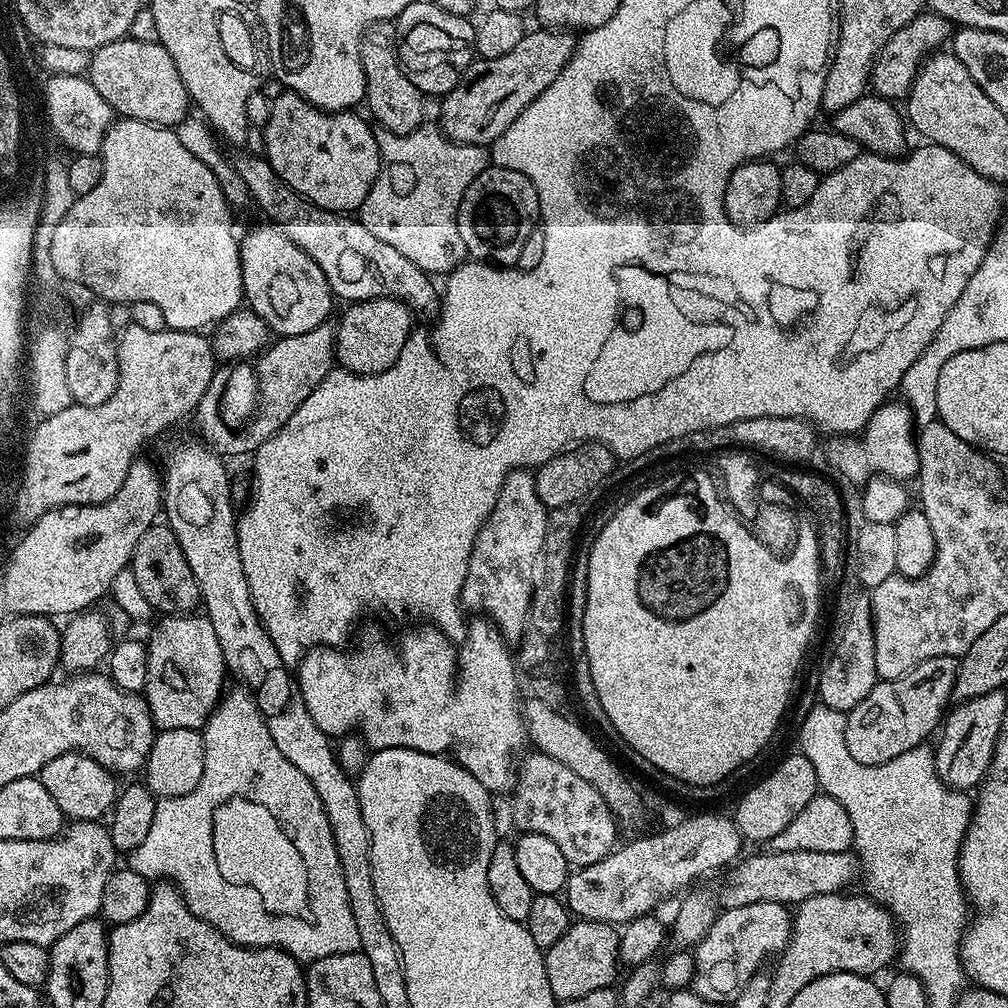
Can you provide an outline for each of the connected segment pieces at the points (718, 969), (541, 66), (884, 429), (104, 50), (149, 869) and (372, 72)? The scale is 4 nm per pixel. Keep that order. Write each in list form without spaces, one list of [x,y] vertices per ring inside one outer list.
[[[754,902],[737,908],[724,908],[717,915],[714,926],[706,930],[706,938],[698,942],[694,949],[694,978],[690,988],[698,998],[706,998],[706,1002],[714,1002],[717,1006],[731,1005],[732,1001],[742,994],[742,986],[754,978],[754,974],[765,967],[768,956],[775,957],[783,952],[792,933],[793,913],[783,904],[774,902]]]
[[[568,30],[540,31],[544,32],[525,31],[522,42],[518,42],[518,46],[510,50],[510,54],[502,54],[502,58],[473,59],[470,67],[462,74],[460,84],[454,86],[454,90],[447,92],[439,101],[438,124],[449,140],[459,144],[492,145],[506,130],[506,126],[510,126],[510,122],[514,122],[514,118],[518,118],[518,114],[522,114],[522,110],[526,110],[526,106],[530,106],[530,102],[534,102],[534,98],[538,98],[538,94],[542,94],[542,90],[546,90],[546,86],[550,86],[550,82],[554,82],[558,74],[562,74],[566,62],[570,62],[572,53],[576,50],[577,37]]]
[[[886,402],[870,418],[870,422],[864,427],[863,432],[855,436],[845,435],[836,438],[829,446],[828,452],[836,459],[836,468],[857,486],[878,477],[886,476],[890,480],[908,482],[915,477],[920,470],[918,462],[918,450],[916,449],[917,433],[914,431],[912,412],[903,402]]]
[[[133,38],[115,40],[91,53],[86,77],[102,94],[117,117],[141,120],[147,124],[177,126],[189,115],[186,86],[174,66],[174,58],[156,40]]]
[[[248,690],[229,691],[216,706],[207,724],[202,729],[205,744],[205,769],[202,770],[201,781],[194,790],[184,797],[166,797],[157,799],[154,810],[154,822],[142,841],[142,846],[127,857],[127,867],[133,868],[142,878],[149,882],[167,882],[180,892],[186,906],[195,916],[202,918],[210,926],[217,928],[228,940],[240,944],[243,948],[280,948],[288,952],[295,960],[311,962],[330,958],[334,954],[346,954],[359,949],[358,929],[354,923],[354,914],[350,914],[350,902],[346,898],[346,882],[342,879],[342,866],[338,862],[338,850],[334,846],[334,838],[330,834],[330,822],[326,818],[326,810],[322,806],[322,798],[314,790],[310,778],[293,766],[274,746],[274,738],[270,738],[270,730],[256,705],[253,693]]]
[[[376,20],[365,28],[360,35],[360,57],[362,70],[366,78],[364,100],[372,111],[371,119],[377,125],[394,134],[410,134],[415,128],[425,123],[424,103],[426,97],[423,92],[410,82],[400,65],[400,55],[396,45],[396,25],[391,20]]]

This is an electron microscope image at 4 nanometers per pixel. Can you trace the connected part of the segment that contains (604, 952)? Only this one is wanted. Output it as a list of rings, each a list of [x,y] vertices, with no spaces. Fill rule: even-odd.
[[[577,919],[572,922],[566,932],[544,952],[546,978],[550,982],[550,990],[556,995],[557,1001],[570,998],[583,998],[593,990],[612,988],[617,983],[616,968],[620,964],[620,934],[613,925],[594,922],[593,920]]]

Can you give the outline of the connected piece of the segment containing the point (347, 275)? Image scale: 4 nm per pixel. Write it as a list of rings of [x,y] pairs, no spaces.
[[[243,155],[235,158],[234,165],[237,174],[246,184],[251,203],[253,205],[256,203],[272,219],[269,221],[275,227],[280,228],[282,234],[286,234],[286,238],[290,238],[290,242],[294,242],[294,246],[298,246],[310,259],[318,262],[322,274],[326,274],[326,282],[339,299],[341,296],[344,302],[355,302],[358,300],[373,300],[374,298],[388,298],[390,300],[401,300],[416,314],[420,314],[420,312],[435,313],[437,311],[438,288],[432,285],[433,277],[429,273],[423,272],[414,262],[410,262],[410,258],[406,258],[406,254],[401,254],[399,250],[394,250],[394,246],[382,242],[382,238],[370,234],[370,230],[366,230],[366,226],[362,226],[362,222],[358,218],[320,208],[314,202],[307,200],[302,194],[295,192],[277,174],[274,166],[270,166],[270,162],[263,155]]]

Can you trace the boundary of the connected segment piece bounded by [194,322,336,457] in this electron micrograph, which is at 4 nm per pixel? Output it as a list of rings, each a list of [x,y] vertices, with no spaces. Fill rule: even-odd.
[[[325,322],[306,334],[281,336],[249,359],[217,367],[194,413],[203,443],[225,457],[254,454],[332,373],[335,360],[336,324]]]

